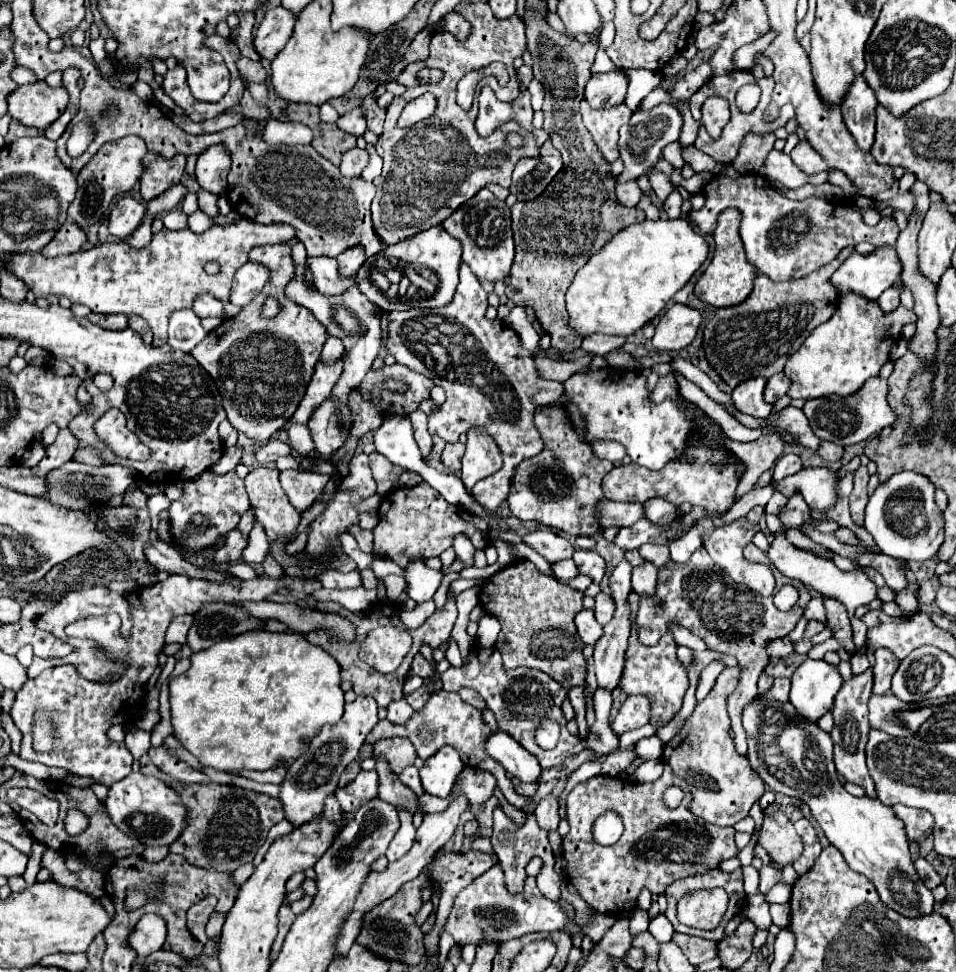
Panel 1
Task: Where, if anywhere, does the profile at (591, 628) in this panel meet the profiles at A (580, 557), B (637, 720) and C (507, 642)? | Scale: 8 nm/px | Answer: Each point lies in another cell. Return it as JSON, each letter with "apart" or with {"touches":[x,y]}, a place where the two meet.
{"A":"apart","B":"apart","C":{"touches":[576,628]}}

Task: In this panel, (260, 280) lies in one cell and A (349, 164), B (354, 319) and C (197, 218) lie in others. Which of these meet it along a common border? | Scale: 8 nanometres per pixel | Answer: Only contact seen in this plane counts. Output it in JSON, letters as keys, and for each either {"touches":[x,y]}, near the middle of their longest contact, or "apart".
{"A":"apart","B":"apart","C":"apart"}

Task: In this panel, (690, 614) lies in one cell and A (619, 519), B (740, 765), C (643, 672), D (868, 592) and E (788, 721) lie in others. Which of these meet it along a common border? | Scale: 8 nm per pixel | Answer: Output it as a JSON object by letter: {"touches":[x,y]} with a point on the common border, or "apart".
{"A":"apart","B":{"touches":[731,694]},"C":{"touches":[651,645]},"D":{"touches":[791,578]},"E":{"touches":[743,725]}}

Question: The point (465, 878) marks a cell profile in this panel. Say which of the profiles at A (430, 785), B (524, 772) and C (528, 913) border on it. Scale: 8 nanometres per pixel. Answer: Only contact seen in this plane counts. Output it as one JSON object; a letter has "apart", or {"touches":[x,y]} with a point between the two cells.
{"A":"apart","B":"apart","C":{"touches":[461,891]}}

